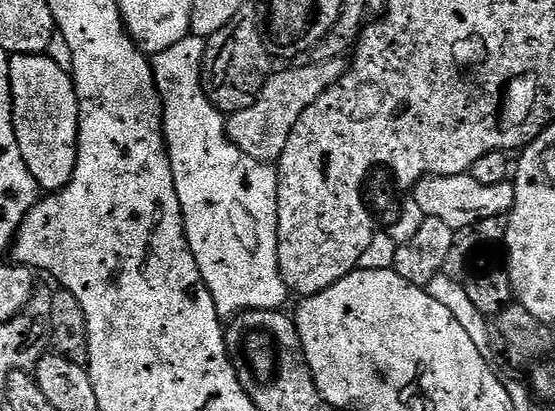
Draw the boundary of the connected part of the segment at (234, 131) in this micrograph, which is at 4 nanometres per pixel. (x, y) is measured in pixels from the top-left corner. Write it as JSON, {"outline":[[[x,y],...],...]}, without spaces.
{"outline":[[[346,59],[324,61],[323,63],[307,62],[306,67],[290,65],[287,71],[275,70],[267,79],[260,97],[248,109],[240,109],[226,120],[224,135],[248,157],[261,163],[273,164],[284,153],[284,145],[288,145],[288,133],[292,133],[292,125],[300,121],[300,113],[308,109],[335,81],[348,70]]]}

